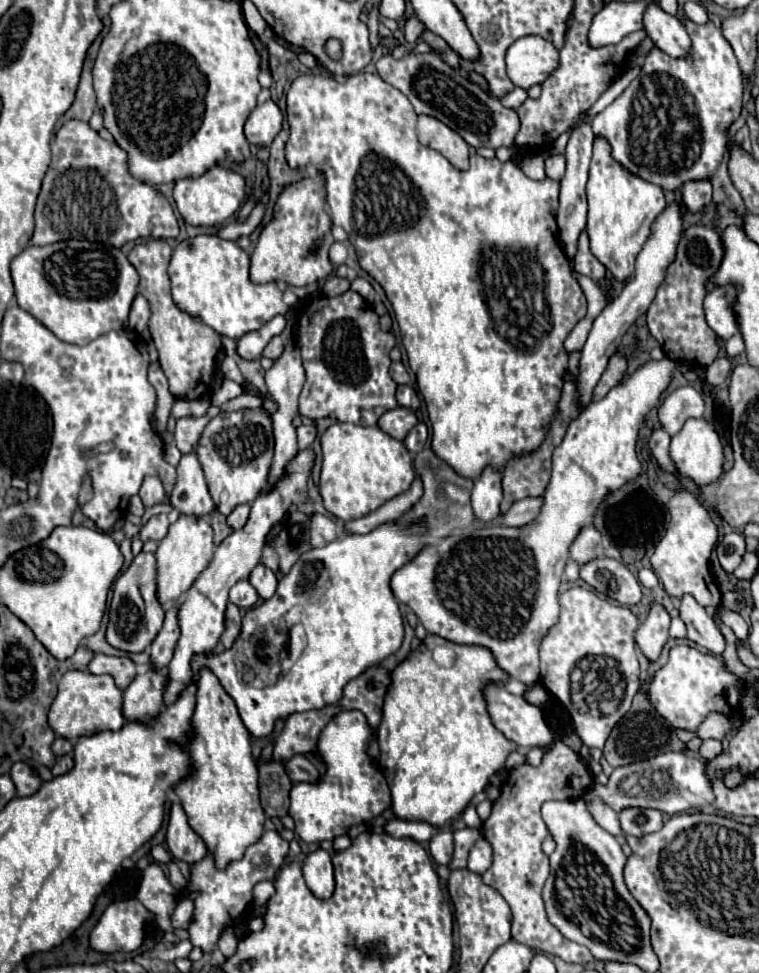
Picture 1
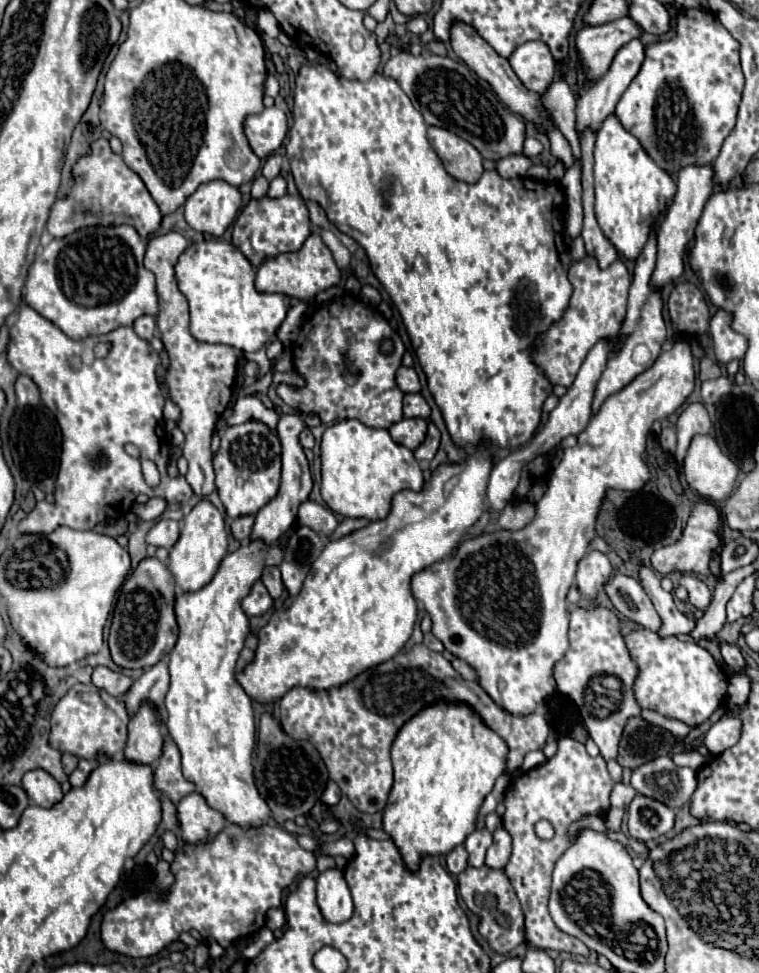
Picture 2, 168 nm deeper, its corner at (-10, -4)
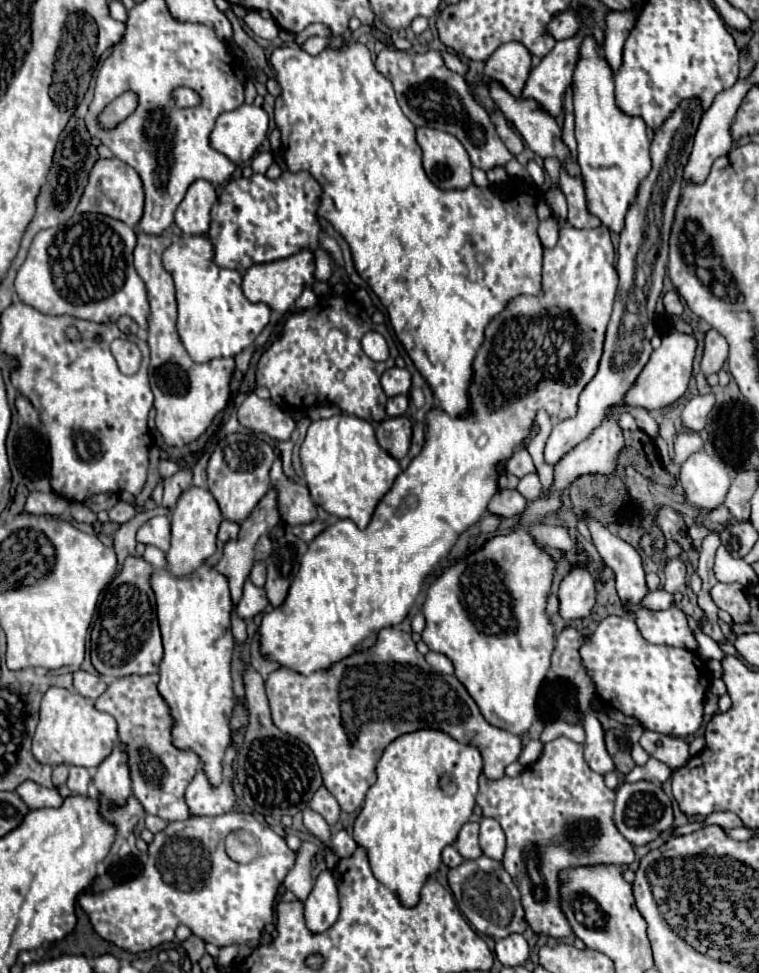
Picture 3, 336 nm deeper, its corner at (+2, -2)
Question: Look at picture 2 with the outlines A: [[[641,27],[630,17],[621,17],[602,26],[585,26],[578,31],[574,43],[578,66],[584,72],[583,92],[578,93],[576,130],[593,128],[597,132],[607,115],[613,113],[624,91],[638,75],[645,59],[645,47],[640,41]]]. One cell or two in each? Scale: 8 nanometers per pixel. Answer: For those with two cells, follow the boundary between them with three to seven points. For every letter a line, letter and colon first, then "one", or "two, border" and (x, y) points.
A: two, border (639, 38), (635, 37), (626, 42), (615, 53), (603, 75), (583, 90)

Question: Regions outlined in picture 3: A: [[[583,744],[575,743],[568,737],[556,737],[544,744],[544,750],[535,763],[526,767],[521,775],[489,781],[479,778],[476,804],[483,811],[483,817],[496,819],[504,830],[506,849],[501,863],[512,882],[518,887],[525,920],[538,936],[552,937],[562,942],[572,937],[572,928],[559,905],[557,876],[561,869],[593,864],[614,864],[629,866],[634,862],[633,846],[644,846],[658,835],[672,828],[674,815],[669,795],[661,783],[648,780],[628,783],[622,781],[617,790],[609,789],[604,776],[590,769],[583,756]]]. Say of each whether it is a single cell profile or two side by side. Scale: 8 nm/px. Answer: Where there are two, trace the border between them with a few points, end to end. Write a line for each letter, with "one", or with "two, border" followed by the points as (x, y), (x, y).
A: two, border (615, 790), (612, 820), (617, 830), (632, 846)

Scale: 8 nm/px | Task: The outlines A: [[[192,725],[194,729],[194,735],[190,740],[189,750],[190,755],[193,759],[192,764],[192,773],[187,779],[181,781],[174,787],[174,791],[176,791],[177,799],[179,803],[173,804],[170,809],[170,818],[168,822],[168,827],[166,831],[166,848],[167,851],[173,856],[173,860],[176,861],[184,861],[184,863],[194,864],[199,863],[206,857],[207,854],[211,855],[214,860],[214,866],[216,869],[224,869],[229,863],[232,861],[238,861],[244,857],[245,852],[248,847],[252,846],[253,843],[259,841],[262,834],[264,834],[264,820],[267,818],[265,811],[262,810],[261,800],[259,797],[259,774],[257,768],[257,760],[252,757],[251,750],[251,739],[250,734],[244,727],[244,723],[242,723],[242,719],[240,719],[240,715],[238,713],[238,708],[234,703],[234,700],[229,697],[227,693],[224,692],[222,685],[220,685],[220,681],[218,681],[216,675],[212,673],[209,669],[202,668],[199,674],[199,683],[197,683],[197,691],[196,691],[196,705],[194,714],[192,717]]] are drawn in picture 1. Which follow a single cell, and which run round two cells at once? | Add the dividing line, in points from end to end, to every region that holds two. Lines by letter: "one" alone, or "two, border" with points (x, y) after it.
A: two, border (178, 803), (184, 811), (188, 825), (201, 839), (209, 853)

